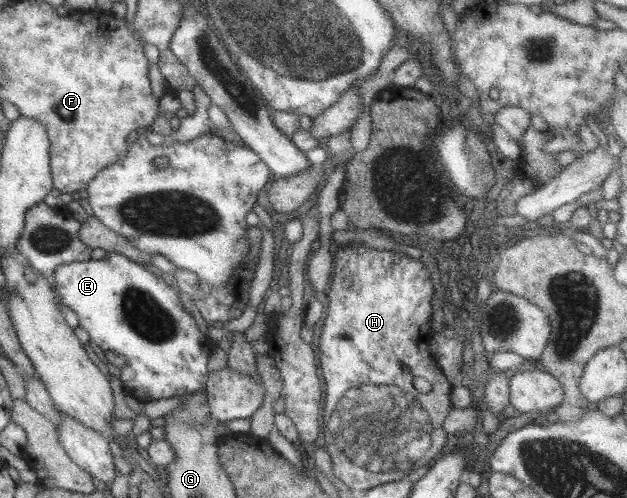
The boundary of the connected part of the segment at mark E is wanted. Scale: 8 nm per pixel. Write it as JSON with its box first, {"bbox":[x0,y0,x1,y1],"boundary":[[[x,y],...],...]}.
{"bbox":[53,252,213,403],"boundary":[[[107,252],[99,260],[73,261],[57,267],[53,290],[58,300],[76,314],[78,326],[87,331],[101,351],[124,357],[127,365],[120,368],[119,379],[125,393],[137,401],[146,403],[205,388],[207,361],[213,344],[209,337],[199,331],[189,312],[183,309],[176,289],[147,271],[144,265],[113,252]]]}

